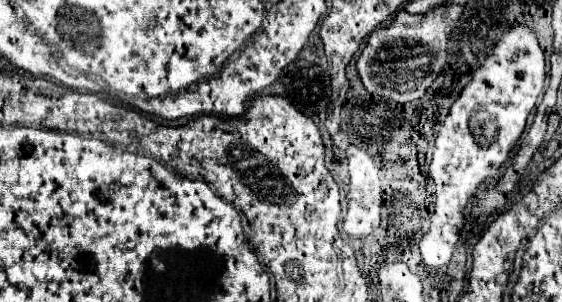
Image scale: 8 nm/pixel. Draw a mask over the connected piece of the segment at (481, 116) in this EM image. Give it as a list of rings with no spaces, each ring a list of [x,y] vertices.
[[[515,22],[495,42],[491,56],[487,56],[485,64],[473,72],[473,80],[453,102],[437,134],[433,160],[429,164],[433,180],[451,184],[451,192],[445,192],[445,200],[449,198],[451,202],[441,204],[437,216],[433,216],[433,226],[427,238],[421,238],[419,242],[419,252],[427,268],[443,268],[451,260],[453,246],[457,244],[465,222],[463,210],[467,200],[475,196],[477,186],[483,180],[499,176],[499,166],[509,158],[517,144],[531,108],[536,106],[543,93],[546,78],[546,58],[535,32],[523,22]]]

